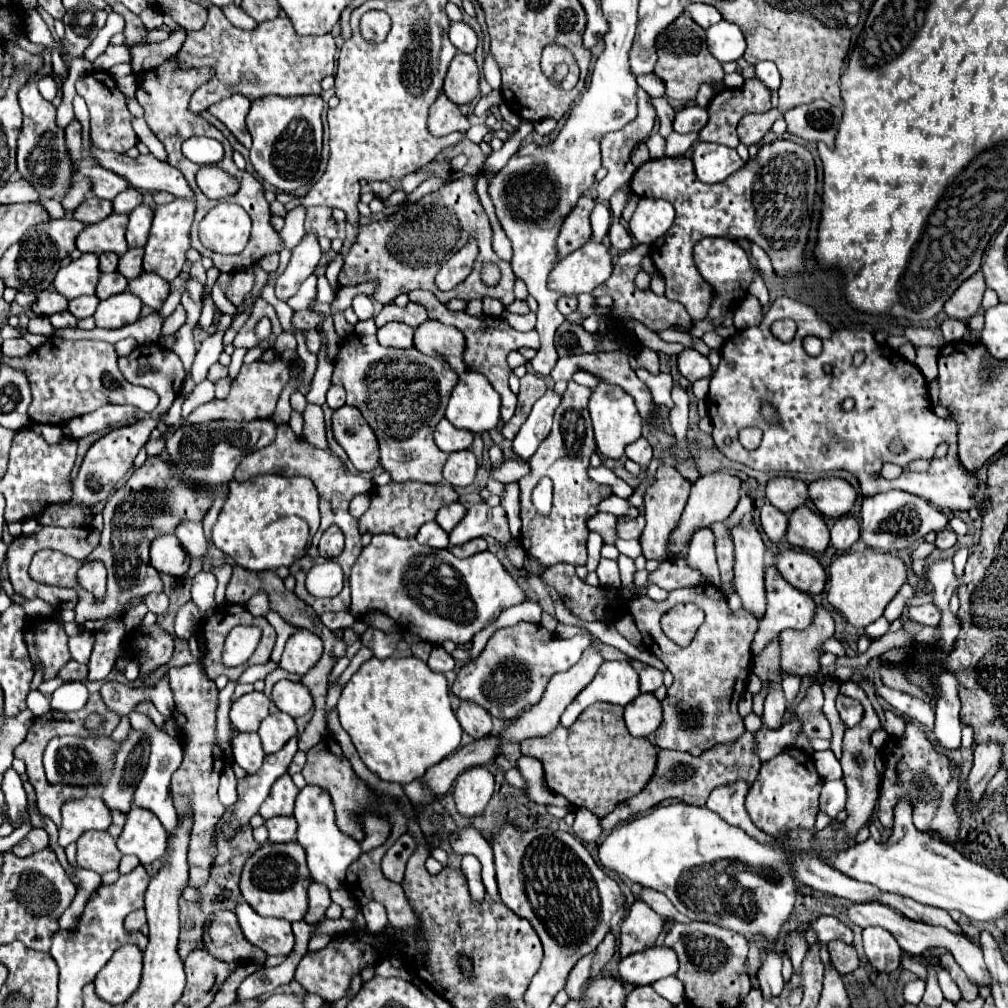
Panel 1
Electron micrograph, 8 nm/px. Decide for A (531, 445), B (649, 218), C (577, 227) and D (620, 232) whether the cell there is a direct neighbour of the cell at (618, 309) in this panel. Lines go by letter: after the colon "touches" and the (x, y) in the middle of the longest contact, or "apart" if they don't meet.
A: apart
B: touches (641, 242)
C: apart
D: touches (629, 248)

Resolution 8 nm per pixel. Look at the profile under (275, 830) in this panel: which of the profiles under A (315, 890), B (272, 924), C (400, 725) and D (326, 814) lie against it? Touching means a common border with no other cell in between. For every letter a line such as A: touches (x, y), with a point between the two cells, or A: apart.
A: apart
B: apart
C: apart
D: touches (297, 826)

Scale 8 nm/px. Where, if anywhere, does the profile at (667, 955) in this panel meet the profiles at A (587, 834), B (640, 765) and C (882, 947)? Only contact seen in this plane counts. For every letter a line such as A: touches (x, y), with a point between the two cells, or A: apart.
A: apart
B: apart
C: apart

